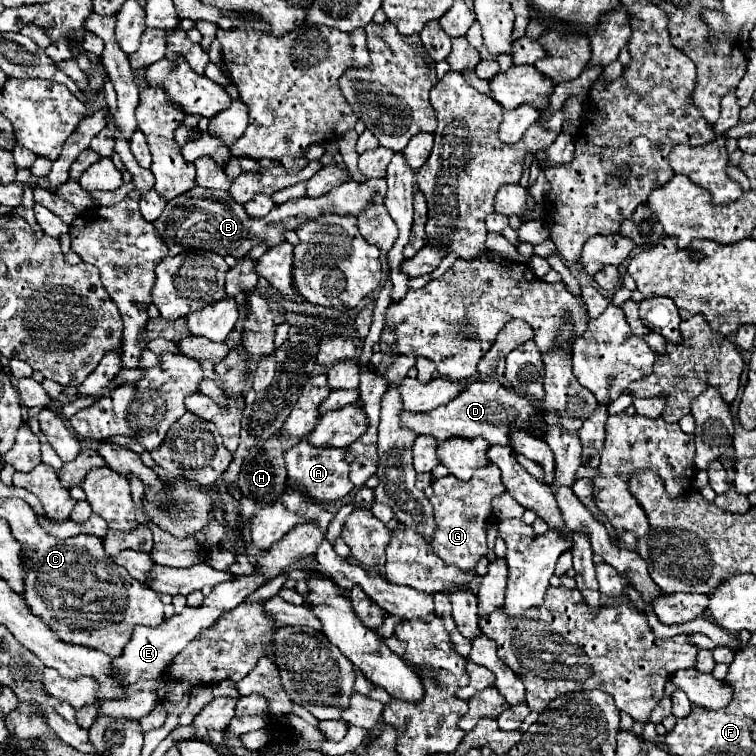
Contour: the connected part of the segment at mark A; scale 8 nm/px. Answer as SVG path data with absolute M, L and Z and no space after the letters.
M301 439L299 445L287 449L287 453L285 453L285 465L289 471L289 485L295 491L305 493L305 497L311 501L329 503L335 499L343 499L353 489L343 453L345 453L345 449L315 449L307 443L307 439Z

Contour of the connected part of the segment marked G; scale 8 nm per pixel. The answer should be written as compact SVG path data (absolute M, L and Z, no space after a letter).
M485 465L475 471L471 481L463 483L453 475L435 479L431 485L433 489L433 507L435 507L435 523L437 531L433 535L433 551L439 555L447 565L457 565L461 569L477 567L479 559L487 555L487 519L493 511L491 501L495 495L505 493L505 485L501 483L501 473L497 465Z

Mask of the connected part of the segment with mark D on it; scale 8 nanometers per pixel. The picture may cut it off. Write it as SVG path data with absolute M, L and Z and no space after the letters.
M475 381L469 387L465 387L455 399L451 399L445 405L439 405L433 411L427 413L413 413L413 411L403 411L399 415L401 427L407 427L415 431L417 435L431 435L437 439L437 443L443 443L451 437L483 437L489 443L499 443L499 445L509 445L507 433L515 427L527 429L527 413L531 413L533 403L509 389L505 389L499 381Z

